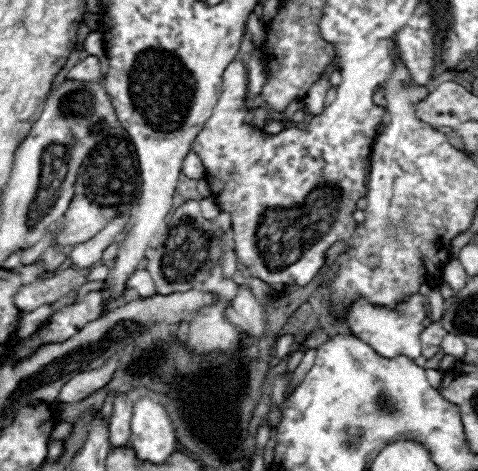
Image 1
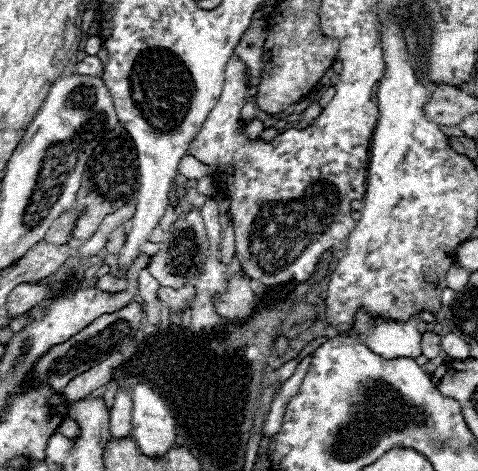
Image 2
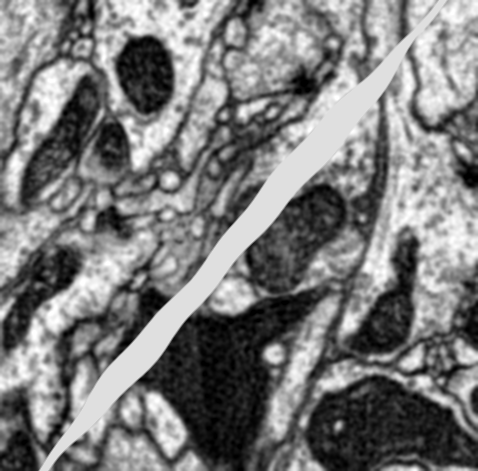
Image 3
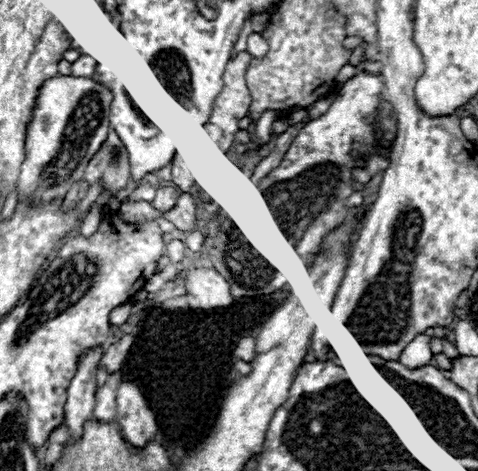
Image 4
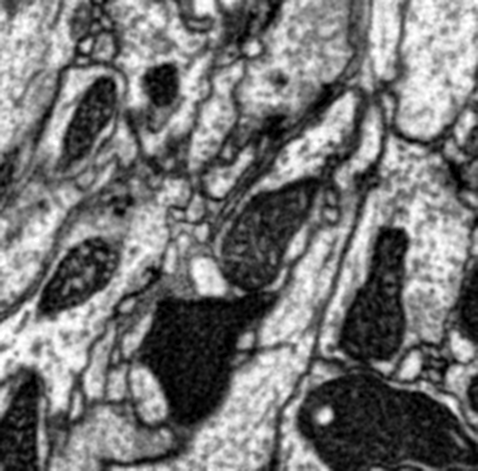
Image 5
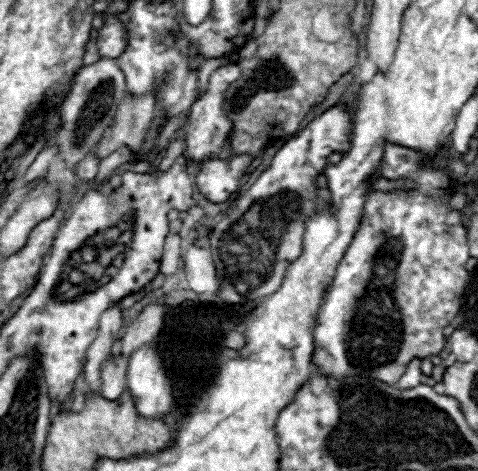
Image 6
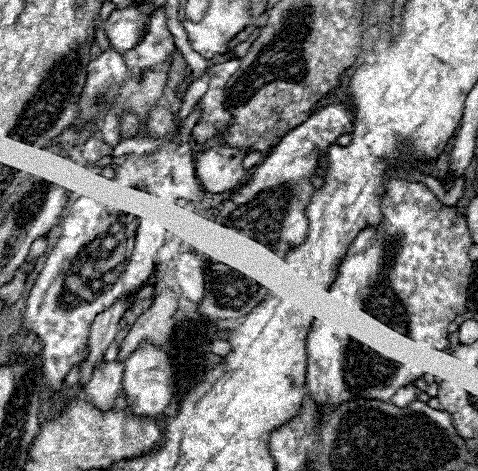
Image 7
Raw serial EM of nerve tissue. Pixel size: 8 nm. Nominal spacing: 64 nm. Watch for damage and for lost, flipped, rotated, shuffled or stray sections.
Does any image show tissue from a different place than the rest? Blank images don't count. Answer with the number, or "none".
none

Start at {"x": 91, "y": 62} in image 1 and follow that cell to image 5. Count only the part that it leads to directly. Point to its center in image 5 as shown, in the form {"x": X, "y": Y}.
{"x": 106, "y": 43}

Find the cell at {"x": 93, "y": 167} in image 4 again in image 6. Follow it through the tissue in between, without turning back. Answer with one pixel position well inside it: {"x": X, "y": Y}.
{"x": 134, "y": 115}

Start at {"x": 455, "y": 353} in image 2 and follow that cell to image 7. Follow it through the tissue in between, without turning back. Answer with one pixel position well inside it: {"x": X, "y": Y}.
{"x": 469, "y": 332}

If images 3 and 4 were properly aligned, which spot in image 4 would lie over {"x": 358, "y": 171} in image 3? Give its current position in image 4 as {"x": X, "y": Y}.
{"x": 362, "y": 147}

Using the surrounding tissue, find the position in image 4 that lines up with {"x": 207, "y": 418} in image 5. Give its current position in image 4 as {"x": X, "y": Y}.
{"x": 192, "y": 431}

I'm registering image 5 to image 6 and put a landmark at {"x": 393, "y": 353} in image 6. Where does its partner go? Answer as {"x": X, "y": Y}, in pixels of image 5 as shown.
{"x": 393, "y": 353}

